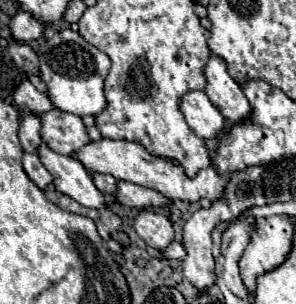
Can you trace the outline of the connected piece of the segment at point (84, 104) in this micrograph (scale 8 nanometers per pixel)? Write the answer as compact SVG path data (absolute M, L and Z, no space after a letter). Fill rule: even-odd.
M64 27L58 33L54 33L54 37L42 41L36 55L40 79L46 83L48 97L60 111L82 117L96 115L106 107L102 87L110 69L110 59L94 45L86 43L86 39L80 33L72 31L70 27Z

